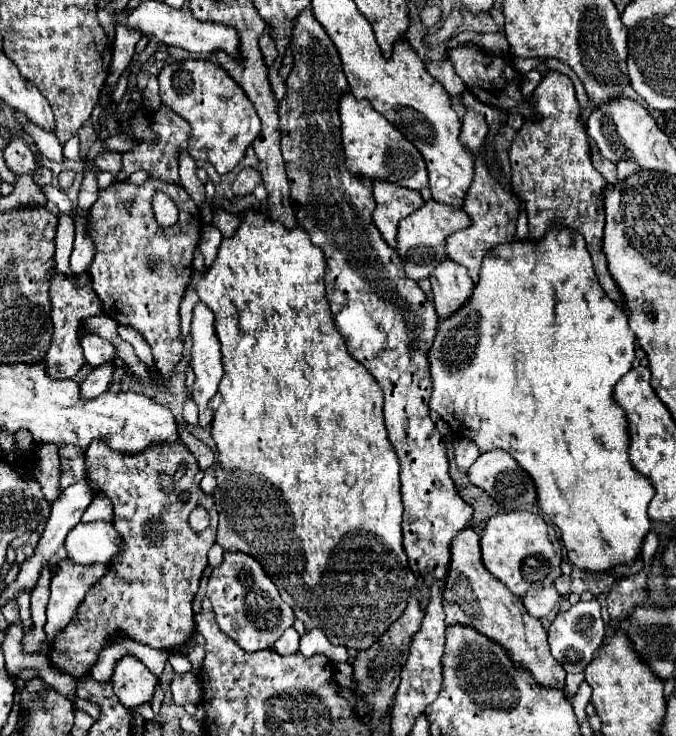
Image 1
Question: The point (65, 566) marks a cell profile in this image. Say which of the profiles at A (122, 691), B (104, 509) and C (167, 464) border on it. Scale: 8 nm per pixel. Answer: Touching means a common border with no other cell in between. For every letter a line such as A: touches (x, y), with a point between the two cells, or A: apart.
A: apart
B: apart
C: touches (80, 604)

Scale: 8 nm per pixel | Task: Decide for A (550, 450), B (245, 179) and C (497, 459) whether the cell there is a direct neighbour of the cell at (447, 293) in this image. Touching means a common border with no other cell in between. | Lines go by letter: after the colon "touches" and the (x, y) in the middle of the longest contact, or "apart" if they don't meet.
A: touches (460, 306)
B: apart
C: apart

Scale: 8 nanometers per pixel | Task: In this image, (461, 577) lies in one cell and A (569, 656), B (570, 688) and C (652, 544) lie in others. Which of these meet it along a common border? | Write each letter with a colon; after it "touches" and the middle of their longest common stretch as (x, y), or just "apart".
A: touches (559, 662)
B: touches (563, 681)
C: apart

